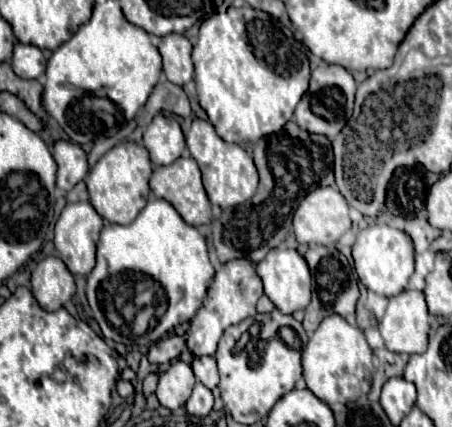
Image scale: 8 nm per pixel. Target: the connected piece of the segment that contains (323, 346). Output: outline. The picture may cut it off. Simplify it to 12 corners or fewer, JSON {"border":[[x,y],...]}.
{"border":[[337,314],[302,349],[307,388],[327,404],[371,388],[365,334]]}

